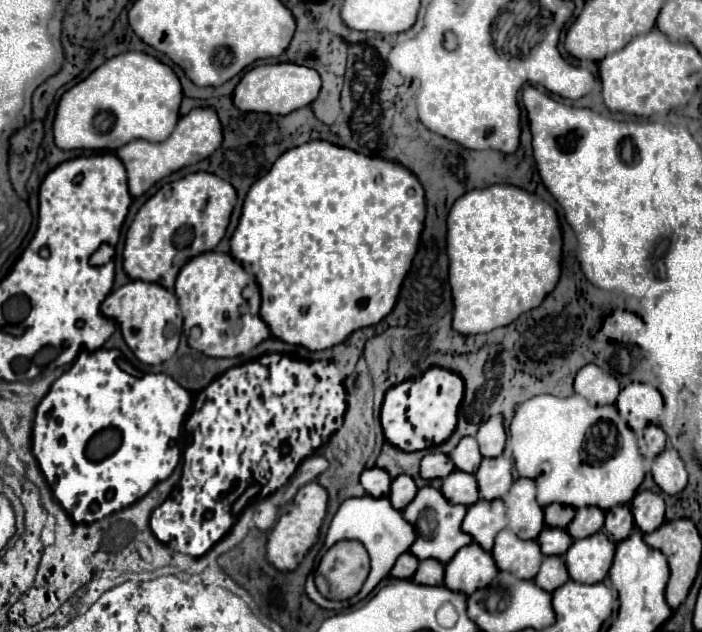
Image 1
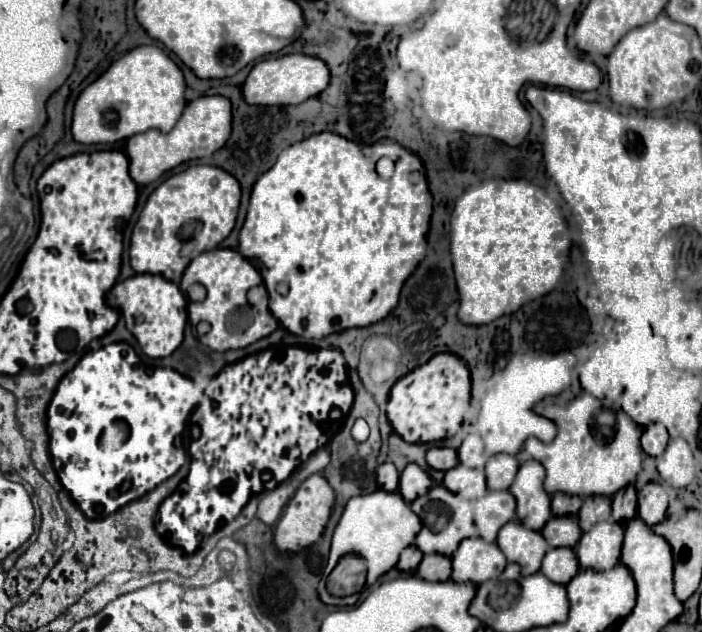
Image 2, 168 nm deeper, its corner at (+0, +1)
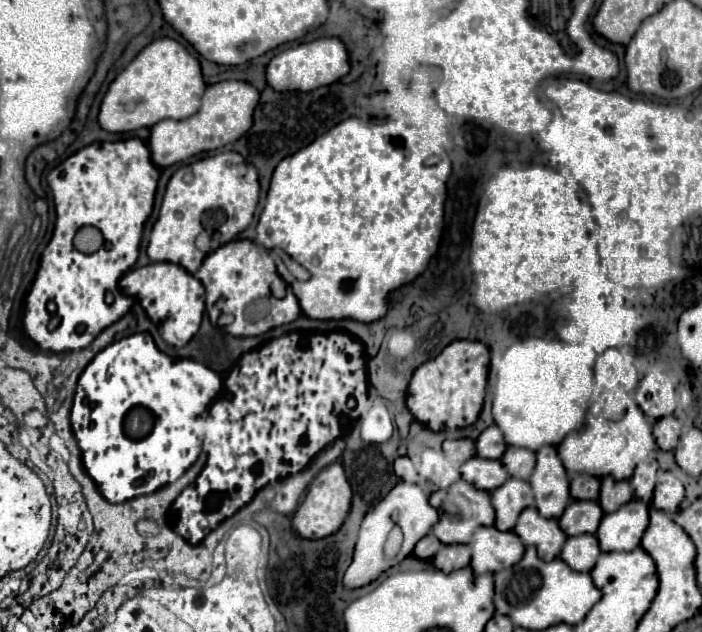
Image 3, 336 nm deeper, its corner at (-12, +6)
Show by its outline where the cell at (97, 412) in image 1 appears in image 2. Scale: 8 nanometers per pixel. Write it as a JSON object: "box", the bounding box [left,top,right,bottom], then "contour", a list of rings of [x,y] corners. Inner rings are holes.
{"box":[48,343,200,519],"contour":[[[112,343],[88,351],[78,365],[62,377],[48,405],[50,455],[56,475],[74,503],[88,519],[110,515],[130,501],[152,491],[172,477],[186,461],[182,431],[186,417],[198,405],[200,393],[194,381],[168,367],[146,367],[128,343]]]}

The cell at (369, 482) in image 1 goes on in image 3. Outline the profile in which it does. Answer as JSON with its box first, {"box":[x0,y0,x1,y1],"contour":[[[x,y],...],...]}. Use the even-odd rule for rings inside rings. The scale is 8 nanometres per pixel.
{"box":[394,456,416,482],"contour":[[[400,456],[400,458],[396,458],[396,462],[394,462],[394,470],[396,470],[396,476],[398,476],[400,480],[416,482],[416,472],[414,472],[412,460],[410,460],[408,456]]]}

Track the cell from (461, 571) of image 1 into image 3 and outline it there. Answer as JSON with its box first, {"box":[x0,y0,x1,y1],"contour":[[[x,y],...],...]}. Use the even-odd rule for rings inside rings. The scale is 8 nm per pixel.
{"box":[470,526,526,574],"contour":[[[480,526],[474,534],[470,568],[476,574],[500,572],[502,568],[514,566],[524,556],[526,546],[514,532],[502,532],[494,526]]]}

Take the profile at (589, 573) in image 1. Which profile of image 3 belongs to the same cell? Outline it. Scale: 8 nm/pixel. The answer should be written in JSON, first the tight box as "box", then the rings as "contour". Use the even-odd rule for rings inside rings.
{"box":[596,498,648,552],"contour":[[[638,498],[616,512],[604,514],[596,532],[602,552],[630,552],[638,548],[648,522],[648,504]]]}

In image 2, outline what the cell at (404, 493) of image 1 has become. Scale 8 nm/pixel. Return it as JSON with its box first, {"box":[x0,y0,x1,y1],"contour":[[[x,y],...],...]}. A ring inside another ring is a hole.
{"box":[398,463,434,503],"contour":[[[410,463],[402,475],[400,475],[400,485],[398,485],[398,493],[404,497],[406,503],[412,503],[416,497],[426,495],[428,487],[432,487],[434,481],[414,463]]]}

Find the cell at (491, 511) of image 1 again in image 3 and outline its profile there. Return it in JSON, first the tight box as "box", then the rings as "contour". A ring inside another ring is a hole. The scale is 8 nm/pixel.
{"box":[492,478,534,530],"contour":[[[510,478],[504,486],[492,492],[492,502],[496,508],[496,528],[498,530],[512,530],[520,512],[534,504],[532,488],[526,480]]]}

